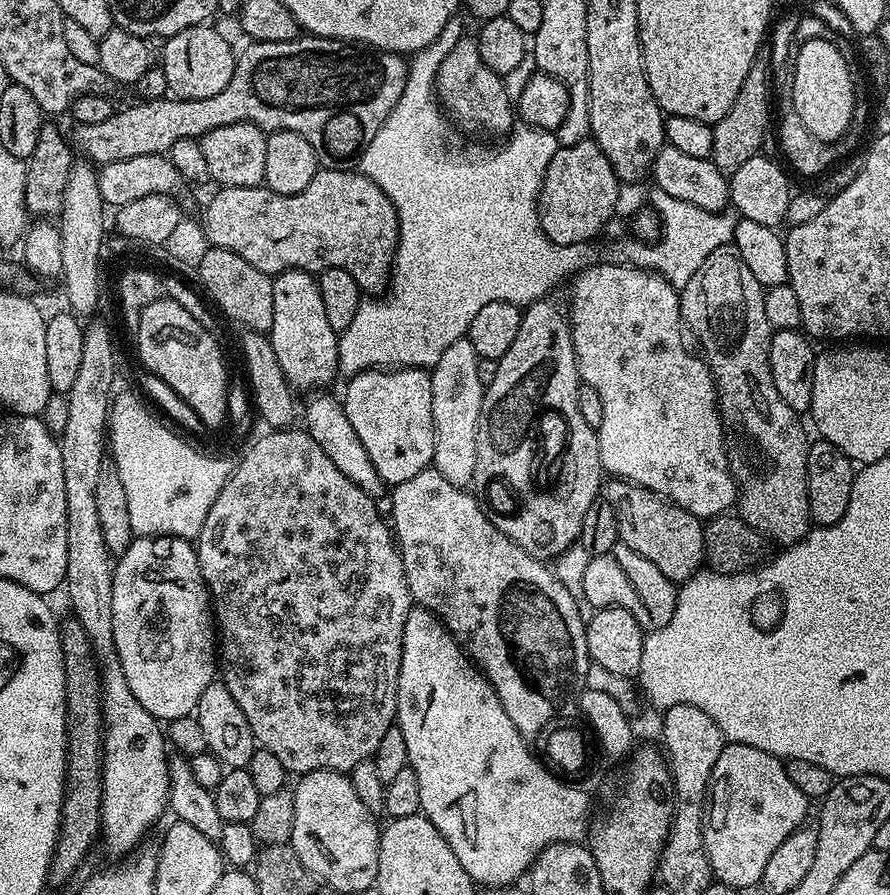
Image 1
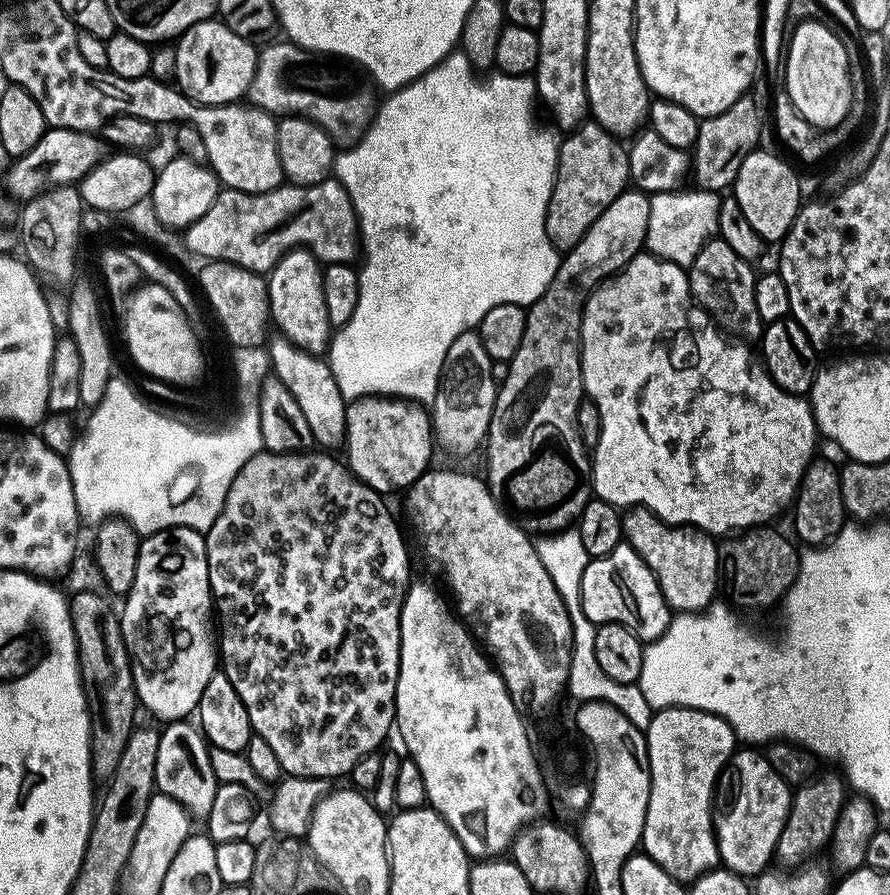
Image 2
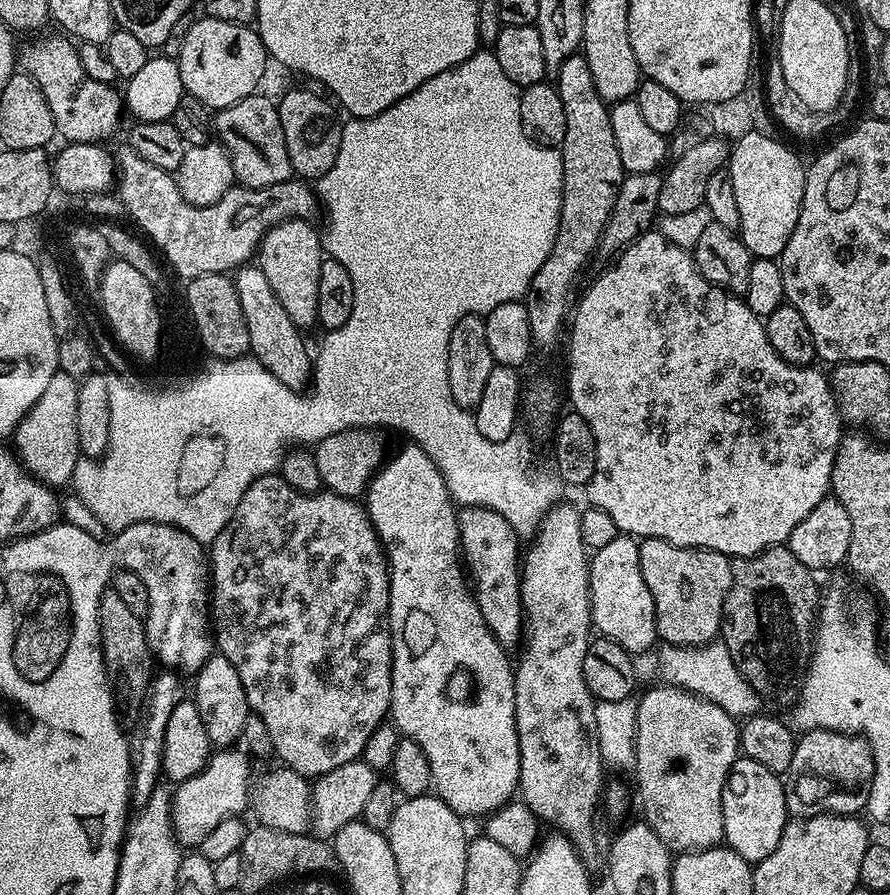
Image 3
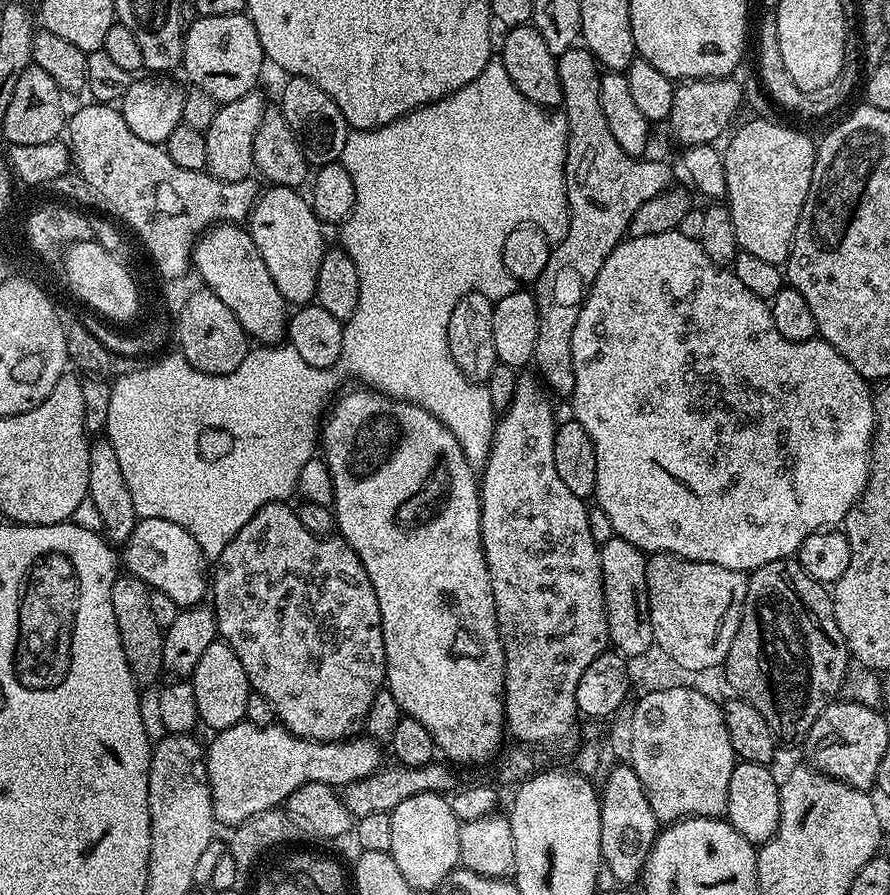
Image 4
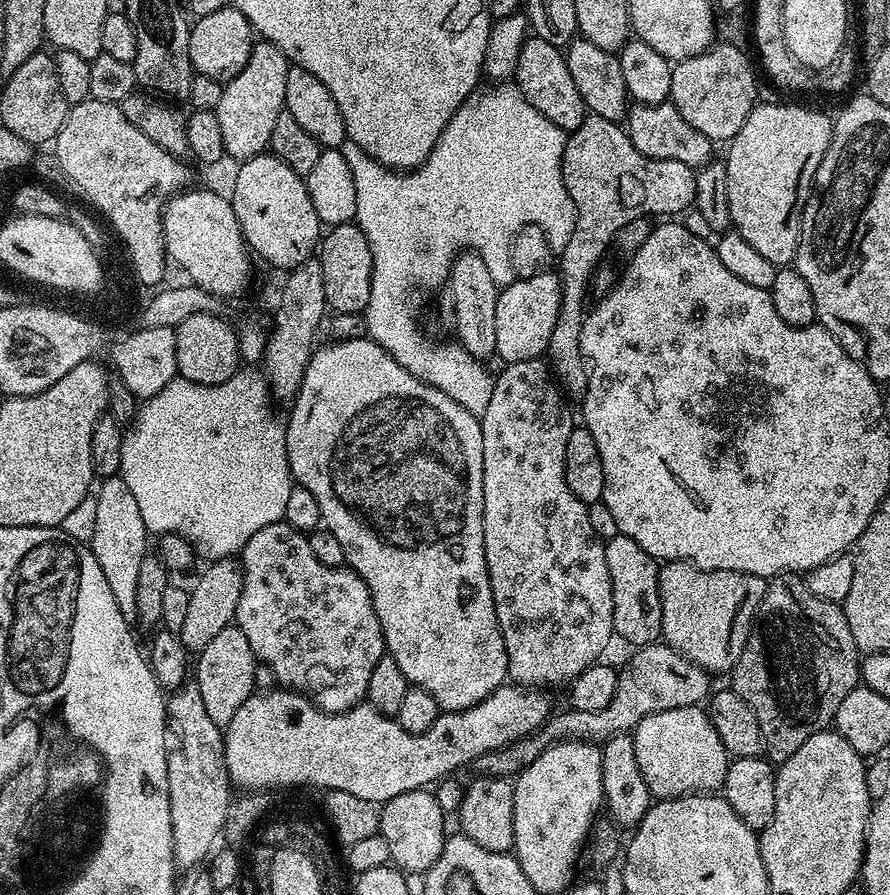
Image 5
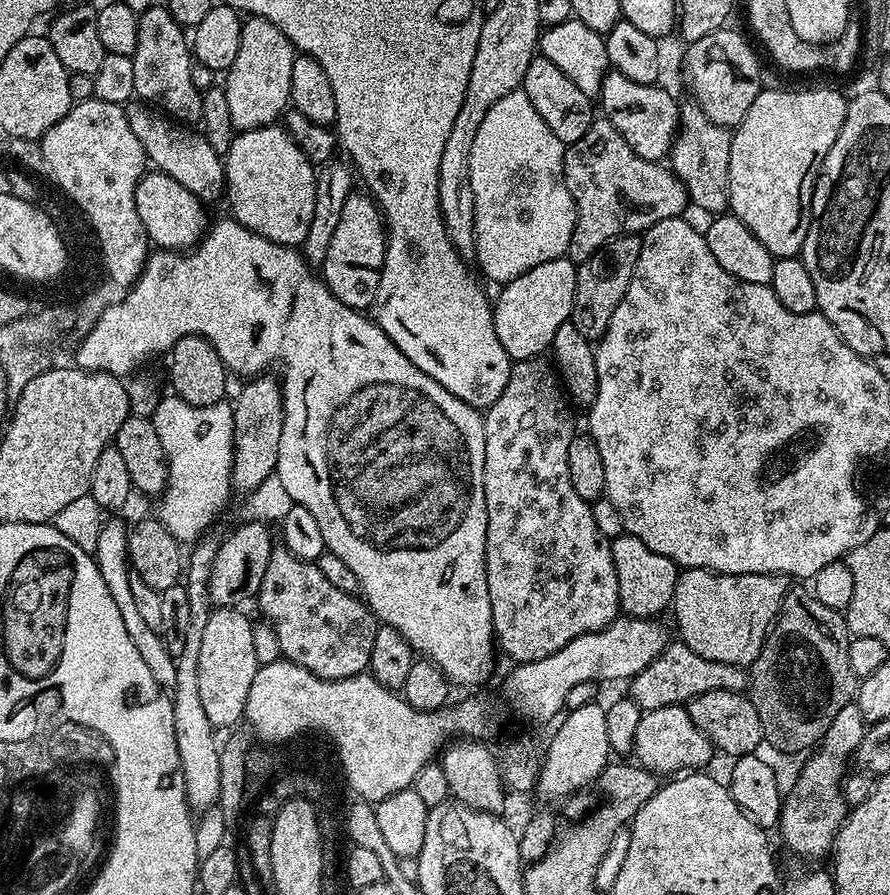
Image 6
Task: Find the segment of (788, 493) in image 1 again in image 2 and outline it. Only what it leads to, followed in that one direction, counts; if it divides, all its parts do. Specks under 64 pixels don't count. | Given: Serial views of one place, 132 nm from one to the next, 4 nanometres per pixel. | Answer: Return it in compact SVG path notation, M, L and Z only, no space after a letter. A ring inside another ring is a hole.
M713 238L702 246L698 258L694 258L687 273L693 301L699 307L701 304L722 327L737 332L740 335L737 337L748 342L761 339L762 321L758 314L758 306L754 306L757 273L753 265L738 258L738 254L734 254L734 250L730 250L730 246L726 246L724 240Z

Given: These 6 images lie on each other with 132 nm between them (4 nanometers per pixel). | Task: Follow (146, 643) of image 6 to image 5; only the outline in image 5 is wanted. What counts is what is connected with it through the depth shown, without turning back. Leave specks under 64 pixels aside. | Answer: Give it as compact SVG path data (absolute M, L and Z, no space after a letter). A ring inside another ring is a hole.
M119 474L103 477L99 484L94 492L97 513L90 547L94 558L98 558L98 566L102 566L102 578L106 578L107 584L110 585L110 594L114 594L114 602L124 616L132 618L136 615L138 570L142 567L145 555L149 551L150 533L142 522L138 501L134 499L130 486L126 486L126 482Z

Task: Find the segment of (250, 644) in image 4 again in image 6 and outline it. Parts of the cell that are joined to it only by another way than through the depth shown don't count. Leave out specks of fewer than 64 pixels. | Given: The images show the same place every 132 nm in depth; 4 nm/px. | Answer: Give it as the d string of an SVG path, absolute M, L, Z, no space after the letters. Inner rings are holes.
M283 546L273 547L270 554L270 566L262 578L258 593L260 612L263 619L274 630L275 647L280 647L279 655L292 660L298 666L310 670L323 680L345 680L369 671L370 650L374 650L374 638L378 621L372 609L364 603L359 595L338 590L322 575L319 563L310 560L299 560L294 553Z

